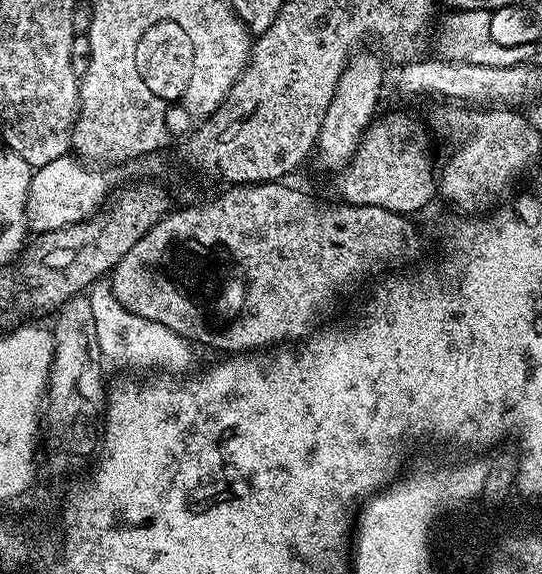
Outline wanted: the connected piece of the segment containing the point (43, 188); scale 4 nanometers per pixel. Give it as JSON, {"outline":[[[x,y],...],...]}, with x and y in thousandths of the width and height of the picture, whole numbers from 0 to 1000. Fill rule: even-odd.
{"outline":[[[131,270],[70,289],[59,300],[57,317],[50,328],[52,401],[59,408],[81,406],[166,378],[199,348],[207,334],[205,308],[190,294],[196,293],[170,291]]]}

